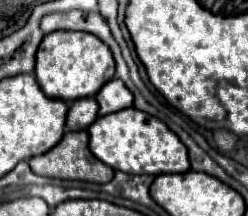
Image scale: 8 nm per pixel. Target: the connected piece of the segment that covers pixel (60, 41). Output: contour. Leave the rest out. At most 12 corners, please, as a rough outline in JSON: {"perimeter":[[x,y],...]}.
{"perimeter":[[51,32],[37,50],[49,98],[95,96],[115,74],[89,32]]}

